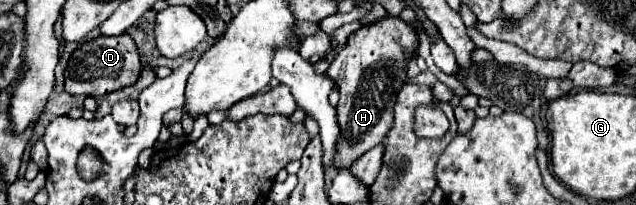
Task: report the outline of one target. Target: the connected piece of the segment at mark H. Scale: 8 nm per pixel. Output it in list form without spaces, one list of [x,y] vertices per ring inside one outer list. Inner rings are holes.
[[[383,17],[381,21],[367,25],[359,31],[355,31],[349,39],[347,45],[341,49],[341,53],[333,59],[331,67],[327,69],[327,75],[335,81],[339,87],[339,103],[335,107],[337,111],[337,121],[341,127],[341,141],[337,141],[337,169],[349,169],[355,159],[359,159],[363,153],[373,149],[375,145],[383,143],[385,133],[393,125],[393,105],[395,105],[395,95],[399,93],[403,85],[403,77],[407,71],[407,63],[411,57],[417,57],[417,33],[413,27],[403,23],[399,17]]]

